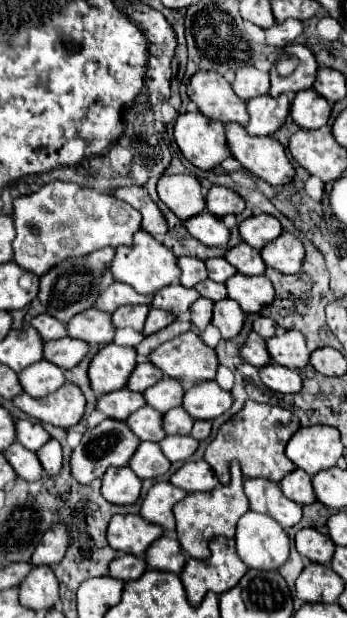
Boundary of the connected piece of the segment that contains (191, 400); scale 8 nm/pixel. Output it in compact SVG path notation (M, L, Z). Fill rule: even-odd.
M217 381L207 383L195 383L195 387L189 387L183 397L183 407L195 417L195 419L215 419L223 415L233 403L231 391L223 391Z

